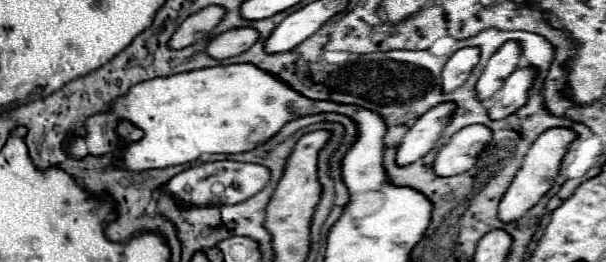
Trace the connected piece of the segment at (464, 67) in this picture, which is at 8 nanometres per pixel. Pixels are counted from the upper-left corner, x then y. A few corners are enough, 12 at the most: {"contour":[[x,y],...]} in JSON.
{"contour":[[462,47],[444,65],[442,89],[450,93],[470,77],[480,49]]}

